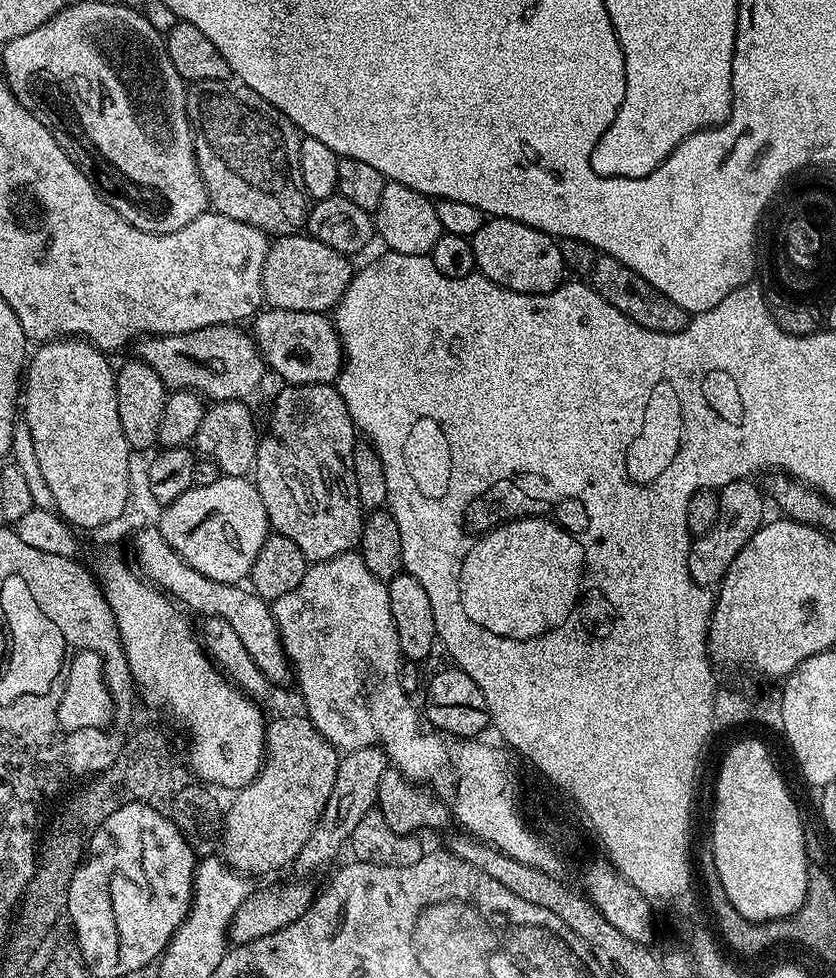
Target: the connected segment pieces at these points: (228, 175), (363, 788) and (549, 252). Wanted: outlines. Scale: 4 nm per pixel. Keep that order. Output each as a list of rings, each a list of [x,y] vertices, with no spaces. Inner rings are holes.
[[[198,80],[189,83],[186,91],[196,161],[211,211],[246,222],[272,238],[299,233],[310,207],[298,166],[300,129],[239,82]]]
[[[379,746],[341,755],[338,778],[334,778],[334,790],[330,790],[330,802],[326,802],[326,810],[322,810],[322,818],[314,834],[310,834],[306,846],[302,846],[294,865],[295,871],[316,872],[339,858],[340,851],[343,848],[345,851],[351,841],[358,822],[362,822],[362,818],[376,808],[378,782],[389,766],[388,756]]]
[[[501,216],[485,219],[482,230],[470,237],[476,272],[490,278],[503,288],[509,288],[522,294],[546,294],[565,283],[566,269],[562,262],[560,245],[553,237],[526,226],[517,220],[507,220]]]

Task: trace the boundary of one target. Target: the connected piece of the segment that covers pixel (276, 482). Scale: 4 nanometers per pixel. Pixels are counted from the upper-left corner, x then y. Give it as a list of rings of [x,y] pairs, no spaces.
[[[293,384],[281,387],[281,389],[281,392],[276,396],[276,405],[272,408],[272,429],[269,430],[268,436],[266,432],[256,447],[254,483],[258,494],[262,494],[262,506],[266,506],[271,531],[275,535],[290,538],[290,542],[294,542],[294,546],[298,546],[298,550],[302,550],[302,554],[310,562],[329,560],[340,556],[343,552],[353,551],[359,545],[360,535],[364,529],[365,517],[362,515],[358,485],[354,483],[354,470],[352,469],[352,451],[358,443],[358,429],[346,410],[346,402],[342,402],[342,394],[332,384]]]

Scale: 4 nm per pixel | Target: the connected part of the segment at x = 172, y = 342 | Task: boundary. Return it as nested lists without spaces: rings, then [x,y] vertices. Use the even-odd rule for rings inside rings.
[[[219,324],[186,334],[150,336],[135,345],[135,355],[162,378],[164,387],[169,390],[195,392],[208,402],[247,401],[263,382],[266,365],[255,339],[242,329],[235,324]]]

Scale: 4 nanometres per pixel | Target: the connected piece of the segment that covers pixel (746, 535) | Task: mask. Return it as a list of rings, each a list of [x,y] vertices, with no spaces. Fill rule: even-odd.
[[[751,479],[730,482],[719,489],[718,518],[714,526],[706,534],[695,537],[688,549],[688,569],[690,578],[701,588],[711,589],[719,585],[724,575],[730,570],[734,558],[754,538],[754,534],[765,523],[764,496],[752,485]]]

